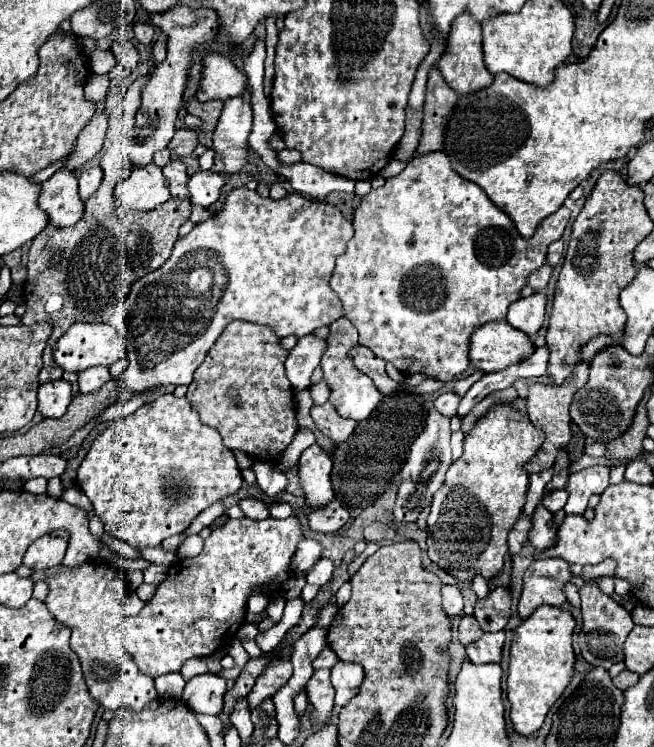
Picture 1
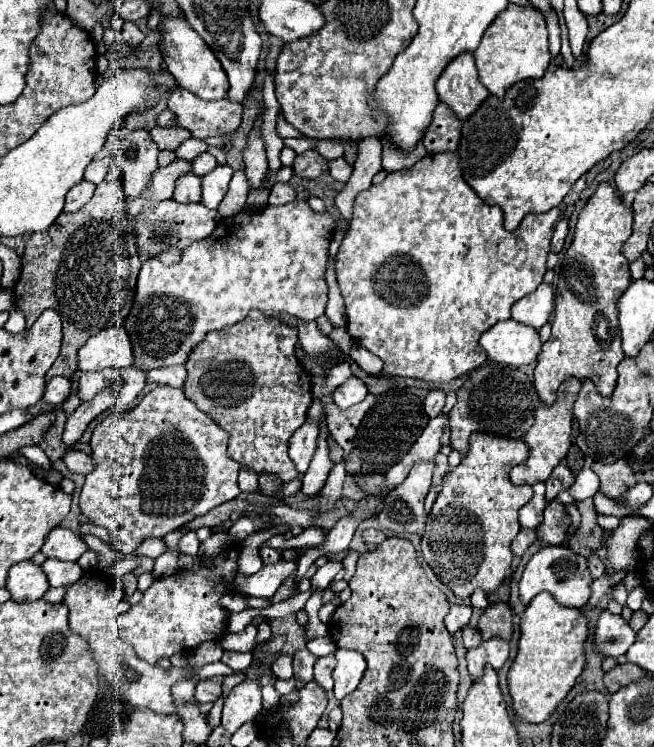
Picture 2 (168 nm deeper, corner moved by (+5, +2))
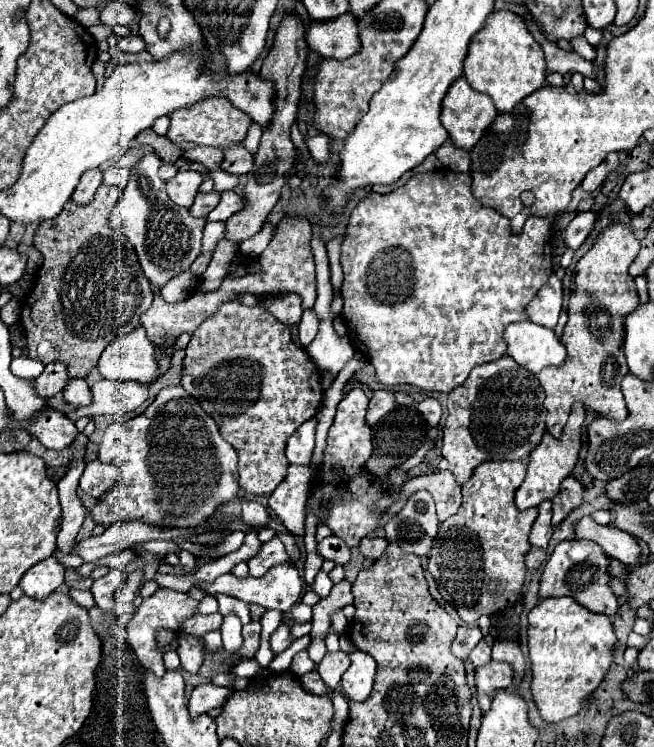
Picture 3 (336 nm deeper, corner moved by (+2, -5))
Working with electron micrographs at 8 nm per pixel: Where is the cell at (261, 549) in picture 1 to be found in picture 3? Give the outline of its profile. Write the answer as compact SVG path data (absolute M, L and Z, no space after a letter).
M158 589L152 597L144 599L142 605L138 607L138 611L134 613L130 625L128 625L128 643L130 647L134 649L140 665L156 675L156 677L162 677L164 675L164 661L162 661L162 655L156 647L156 629L158 627L166 627L166 629L174 629L178 631L178 625L196 613L196 607L198 607L198 601L190 599L186 593L178 593L178 591L172 591L172 589Z

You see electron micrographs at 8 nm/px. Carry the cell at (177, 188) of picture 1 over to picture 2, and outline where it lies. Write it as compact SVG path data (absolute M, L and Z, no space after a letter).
M193 172L183 174L177 180L173 200L177 200L177 202L199 202L201 200L201 178L195 176Z

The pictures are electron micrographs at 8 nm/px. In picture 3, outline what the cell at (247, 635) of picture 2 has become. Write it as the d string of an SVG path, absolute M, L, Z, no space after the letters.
M250 621L242 627L242 637L244 637L244 643L242 647L238 649L236 657L238 659L248 659L248 657L254 657L256 651L258 651L258 645L260 645L260 623L258 621Z

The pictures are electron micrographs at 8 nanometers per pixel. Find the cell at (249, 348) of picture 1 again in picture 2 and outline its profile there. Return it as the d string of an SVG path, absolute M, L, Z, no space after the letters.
M251 310L245 320L209 332L187 366L185 396L207 412L231 438L227 454L257 474L271 472L283 482L299 476L289 458L289 438L307 418L311 376L295 356L297 330Z

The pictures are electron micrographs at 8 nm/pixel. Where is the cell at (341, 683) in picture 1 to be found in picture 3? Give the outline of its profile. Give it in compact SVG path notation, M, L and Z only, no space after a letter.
M364 651L350 653L350 659L348 671L342 675L342 691L350 701L366 701L376 677L376 661Z

